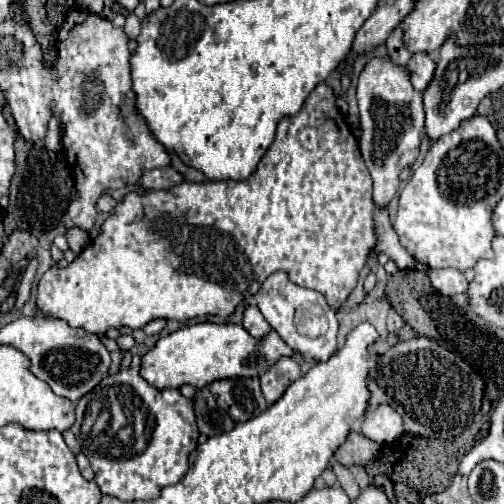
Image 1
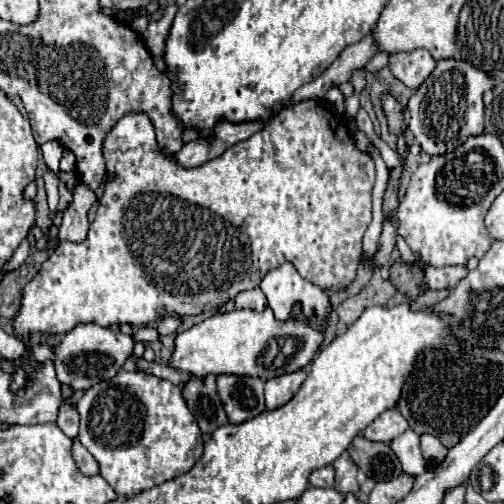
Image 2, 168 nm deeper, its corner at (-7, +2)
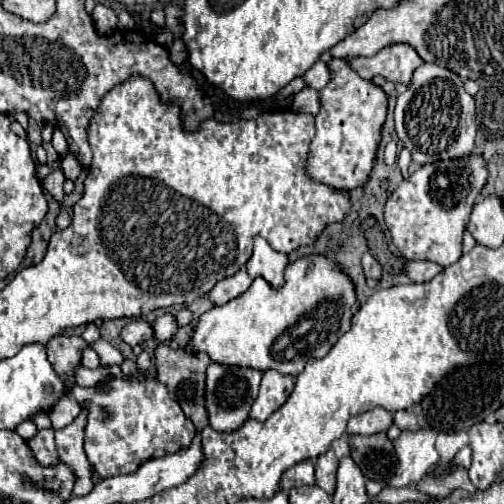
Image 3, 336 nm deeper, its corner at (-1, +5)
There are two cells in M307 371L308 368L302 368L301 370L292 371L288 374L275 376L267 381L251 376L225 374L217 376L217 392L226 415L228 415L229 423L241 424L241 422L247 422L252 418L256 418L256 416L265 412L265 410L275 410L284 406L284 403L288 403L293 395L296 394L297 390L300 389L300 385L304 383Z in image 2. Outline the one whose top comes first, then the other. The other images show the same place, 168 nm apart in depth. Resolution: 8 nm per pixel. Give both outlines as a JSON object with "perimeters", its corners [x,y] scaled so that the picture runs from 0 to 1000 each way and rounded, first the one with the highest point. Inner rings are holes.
{"perimeters":[[[[611,730],[558,742],[526,756],[526,804],[528,813],[546,813],[563,806],[595,772],[609,746]]],[[[438,742],[429,762],[454,839],[478,841],[526,817],[526,756],[518,750]]]]}

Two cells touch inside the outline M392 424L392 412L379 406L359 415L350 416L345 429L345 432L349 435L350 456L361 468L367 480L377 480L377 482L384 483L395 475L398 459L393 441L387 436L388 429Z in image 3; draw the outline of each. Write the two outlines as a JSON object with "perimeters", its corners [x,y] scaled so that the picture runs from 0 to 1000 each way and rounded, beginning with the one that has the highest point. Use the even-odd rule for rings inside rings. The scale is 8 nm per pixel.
{"perimeters":[[[[742,808],[712,823],[694,825],[685,857],[688,863],[744,863],[744,859],[770,857],[780,841],[780,821],[762,808]]],[[[768,857],[692,865],[694,905],[728,952],[770,956],[784,942],[790,911]]]]}

